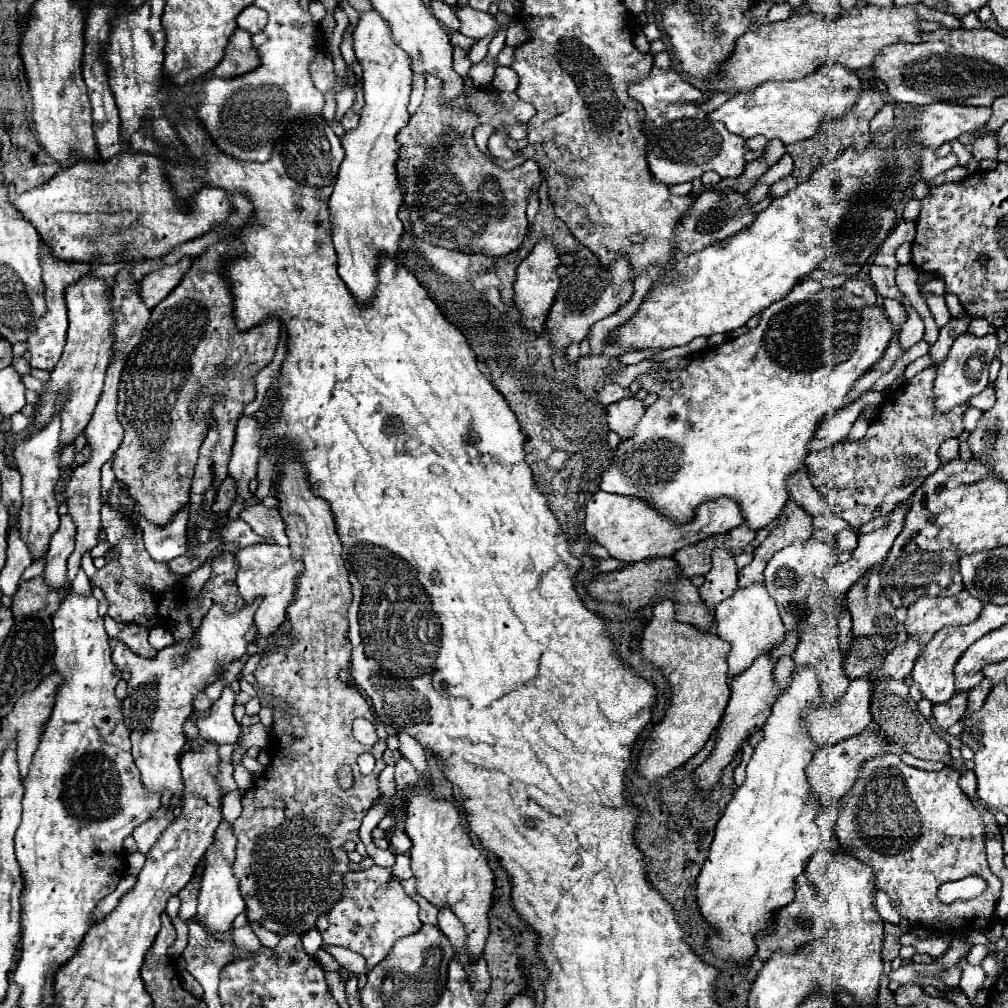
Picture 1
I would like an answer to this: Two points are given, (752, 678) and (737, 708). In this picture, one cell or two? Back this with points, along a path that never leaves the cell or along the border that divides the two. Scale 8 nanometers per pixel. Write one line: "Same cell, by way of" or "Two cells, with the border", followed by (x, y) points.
Same cell, by way of (742, 692)

